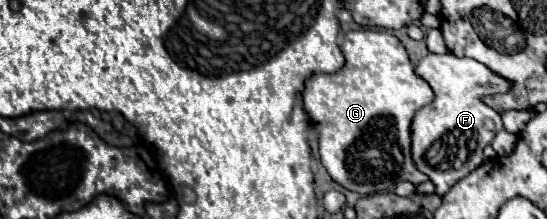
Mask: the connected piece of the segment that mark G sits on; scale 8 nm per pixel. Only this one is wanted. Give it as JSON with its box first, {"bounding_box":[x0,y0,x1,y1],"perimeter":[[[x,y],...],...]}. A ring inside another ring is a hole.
{"bounding_box":[303,30,433,196],"perimeter":[[[355,30],[345,34],[343,54],[347,62],[337,74],[311,76],[303,92],[305,110],[317,126],[321,162],[333,182],[345,190],[357,192],[359,196],[369,196],[393,192],[395,184],[401,180],[407,180],[415,186],[429,180],[415,168],[411,160],[411,120],[419,108],[433,100],[433,90],[421,76],[415,74],[405,46],[393,34],[383,34],[383,30]]]}

